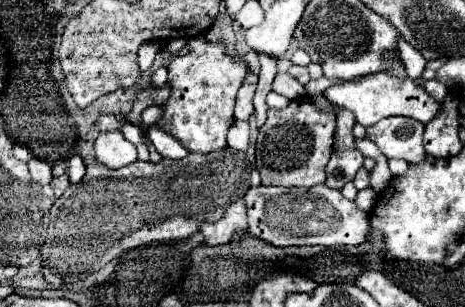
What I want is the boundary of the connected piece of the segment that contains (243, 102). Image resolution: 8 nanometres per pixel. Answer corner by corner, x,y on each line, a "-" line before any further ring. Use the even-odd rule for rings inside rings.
249,72
237,92
237,102
235,102
235,118
237,120
247,120
253,114
255,90
257,90
257,76
253,72

